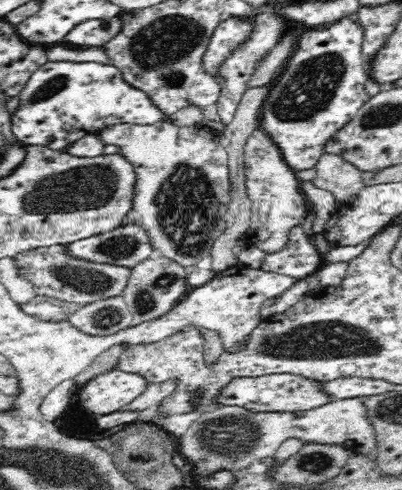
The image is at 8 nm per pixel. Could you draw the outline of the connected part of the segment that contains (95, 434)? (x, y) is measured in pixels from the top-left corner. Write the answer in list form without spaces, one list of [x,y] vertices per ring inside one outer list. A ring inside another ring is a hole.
[[[75,393],[71,396],[71,402],[61,417],[55,419],[55,426],[67,436],[100,440],[103,438],[103,434],[102,430],[97,427],[95,418],[94,413],[85,411],[79,402],[79,393]]]

